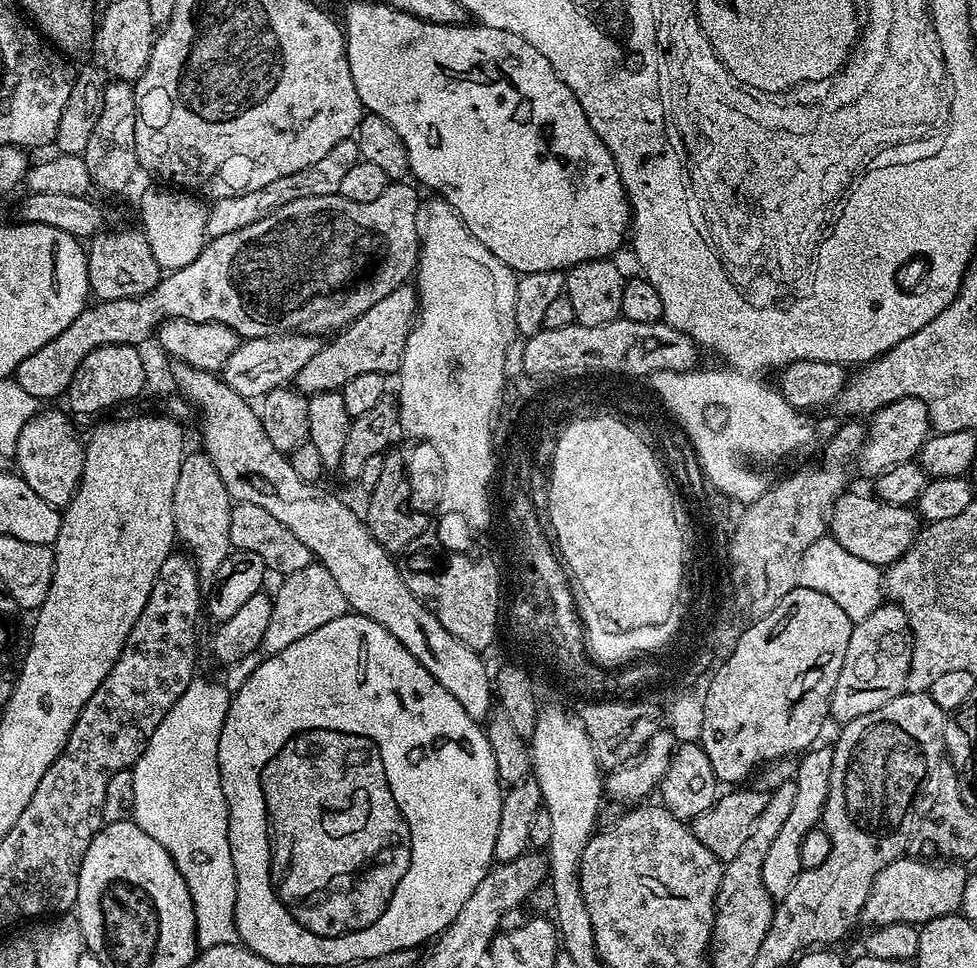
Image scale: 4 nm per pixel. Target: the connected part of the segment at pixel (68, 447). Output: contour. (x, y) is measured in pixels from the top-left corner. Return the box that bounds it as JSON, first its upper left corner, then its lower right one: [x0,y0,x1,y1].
[14,410,84,508]

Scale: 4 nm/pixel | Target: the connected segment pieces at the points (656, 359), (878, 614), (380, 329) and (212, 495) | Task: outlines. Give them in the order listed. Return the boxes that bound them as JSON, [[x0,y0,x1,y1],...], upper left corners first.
[[522,318,699,377],[828,603,912,722],[294,283,418,394],[174,450,234,582]]

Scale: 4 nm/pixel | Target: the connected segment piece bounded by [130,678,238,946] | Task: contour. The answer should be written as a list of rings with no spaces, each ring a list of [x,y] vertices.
[[[194,678],[191,685],[186,686],[182,698],[178,698],[178,702],[174,702],[174,706],[170,706],[166,718],[162,718],[162,722],[158,722],[154,734],[149,738],[148,743],[144,745],[144,753],[132,765],[130,769],[134,778],[134,810],[132,814],[140,828],[146,830],[150,834],[150,838],[158,841],[172,855],[172,860],[178,866],[178,870],[190,890],[190,898],[194,902],[194,914],[196,915],[197,945],[235,944],[238,940],[236,934],[236,875],[234,874],[234,864],[228,857],[228,807],[220,794],[220,771],[218,770],[218,738],[220,737],[220,725],[228,713],[230,692],[227,692],[224,688],[219,688],[212,680],[200,679]]]

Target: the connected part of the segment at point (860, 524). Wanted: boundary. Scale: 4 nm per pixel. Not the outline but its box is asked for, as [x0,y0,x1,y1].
[830,490,922,566]

